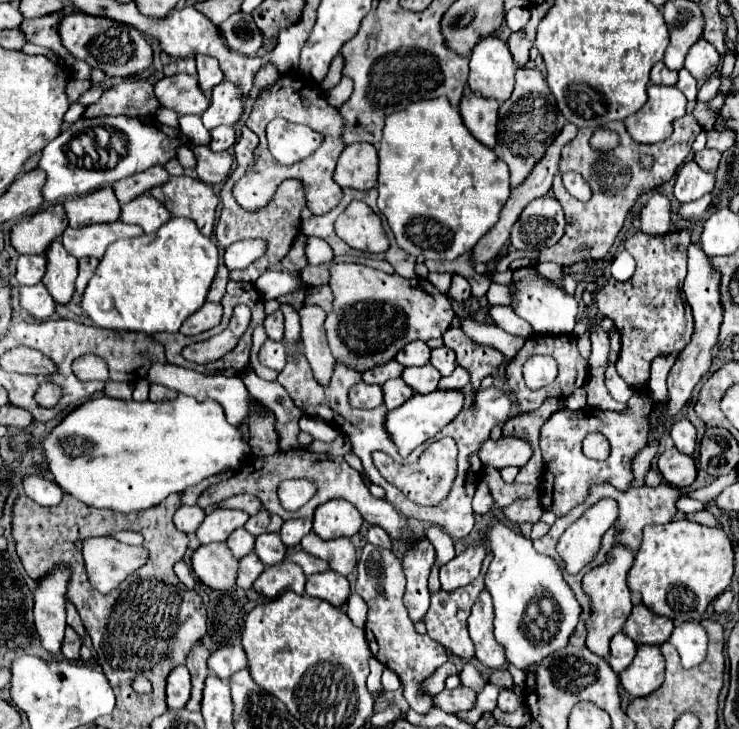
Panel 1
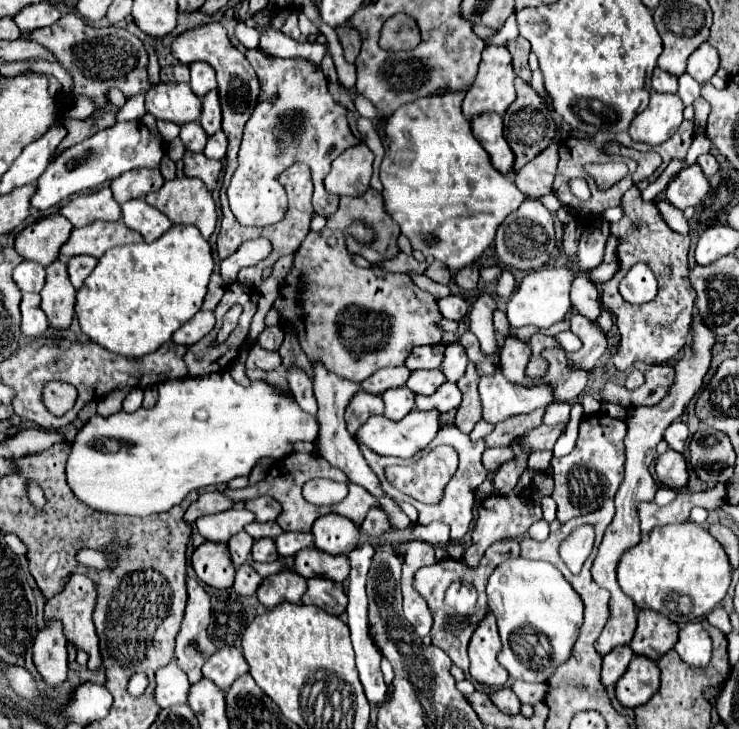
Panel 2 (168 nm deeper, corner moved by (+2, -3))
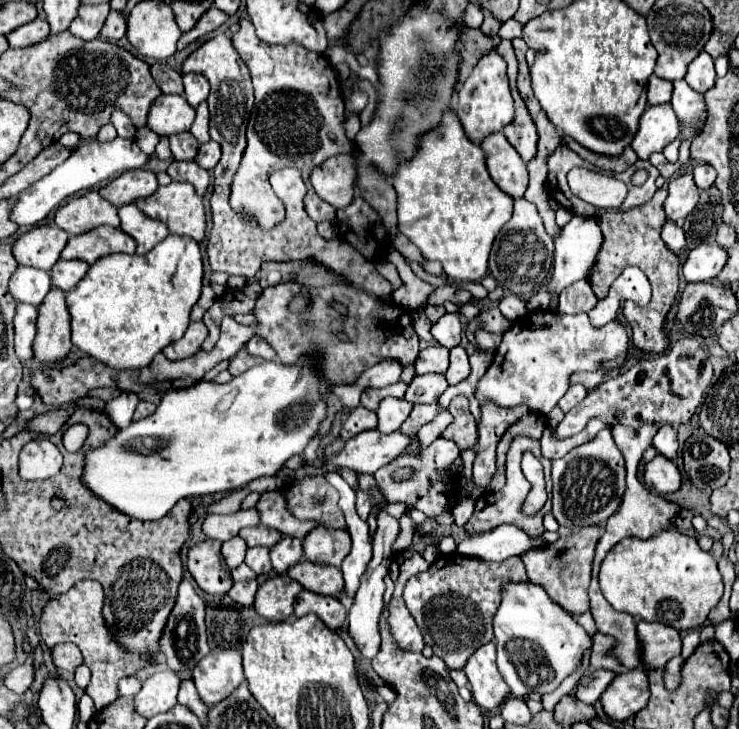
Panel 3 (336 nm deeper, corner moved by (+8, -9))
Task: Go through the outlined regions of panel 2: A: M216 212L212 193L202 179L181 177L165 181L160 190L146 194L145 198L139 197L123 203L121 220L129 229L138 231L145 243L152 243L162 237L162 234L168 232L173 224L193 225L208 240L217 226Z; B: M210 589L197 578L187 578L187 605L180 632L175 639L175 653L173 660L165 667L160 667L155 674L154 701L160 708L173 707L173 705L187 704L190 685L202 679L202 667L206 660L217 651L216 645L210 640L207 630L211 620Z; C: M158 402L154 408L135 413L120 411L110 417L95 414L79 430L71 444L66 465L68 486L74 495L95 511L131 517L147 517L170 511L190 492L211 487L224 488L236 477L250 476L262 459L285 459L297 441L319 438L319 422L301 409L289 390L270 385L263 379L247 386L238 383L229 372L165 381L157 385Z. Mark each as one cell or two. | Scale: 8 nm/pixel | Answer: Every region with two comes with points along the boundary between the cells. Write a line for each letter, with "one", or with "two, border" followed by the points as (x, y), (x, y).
A: two, border (145, 198), (150, 205), (161, 211), (173, 223)
B: two, border (174, 659), (175, 664), (185, 674), (190, 684)
C: one

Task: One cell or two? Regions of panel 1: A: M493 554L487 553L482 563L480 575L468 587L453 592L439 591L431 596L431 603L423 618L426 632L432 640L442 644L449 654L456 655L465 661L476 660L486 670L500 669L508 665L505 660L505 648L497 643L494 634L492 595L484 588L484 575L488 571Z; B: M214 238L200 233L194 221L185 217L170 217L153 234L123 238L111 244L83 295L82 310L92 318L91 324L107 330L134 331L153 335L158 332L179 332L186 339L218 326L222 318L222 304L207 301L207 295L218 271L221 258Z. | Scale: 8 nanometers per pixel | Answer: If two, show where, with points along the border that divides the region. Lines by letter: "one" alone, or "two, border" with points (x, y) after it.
A: two, border (484, 588), (474, 600), (469, 616), (466, 619), (468, 635), (474, 647), (474, 659)
B: two, border (206, 300), (181, 324), (179, 330)

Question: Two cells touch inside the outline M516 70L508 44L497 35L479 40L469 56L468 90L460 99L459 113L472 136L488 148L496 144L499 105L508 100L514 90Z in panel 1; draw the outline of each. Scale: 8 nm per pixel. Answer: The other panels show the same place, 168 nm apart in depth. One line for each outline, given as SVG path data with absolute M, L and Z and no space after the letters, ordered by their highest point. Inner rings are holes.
M490 35L479 40L469 56L468 90L502 105L514 90L516 70L508 44Z
M466 90L459 103L459 113L476 140L493 148L496 144L499 103Z

